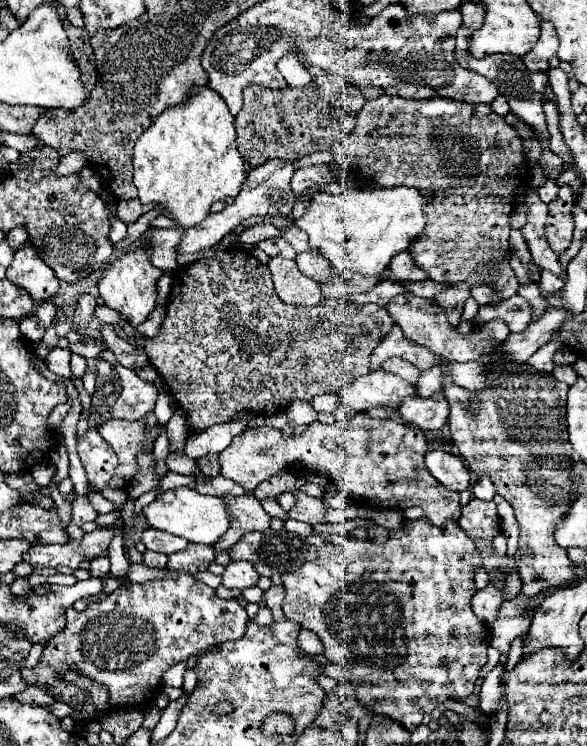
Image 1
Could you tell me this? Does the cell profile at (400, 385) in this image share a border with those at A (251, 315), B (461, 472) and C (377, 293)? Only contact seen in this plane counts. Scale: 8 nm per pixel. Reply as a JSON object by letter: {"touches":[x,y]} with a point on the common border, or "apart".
{"A":{"touches":[352,380]},"B":"apart","C":"apart"}

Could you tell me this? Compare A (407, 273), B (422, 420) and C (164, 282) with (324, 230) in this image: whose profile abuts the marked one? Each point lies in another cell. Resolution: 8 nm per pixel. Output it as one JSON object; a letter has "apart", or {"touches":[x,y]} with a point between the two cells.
{"A":{"touches":[395,255]},"B":"apart","C":"apart"}

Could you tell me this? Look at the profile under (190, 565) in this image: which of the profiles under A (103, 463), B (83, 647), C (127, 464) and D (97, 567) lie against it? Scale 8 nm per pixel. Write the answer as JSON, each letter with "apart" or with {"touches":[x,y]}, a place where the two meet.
{"A":"apart","B":{"touches":[180,571]},"C":"apart","D":"apart"}

